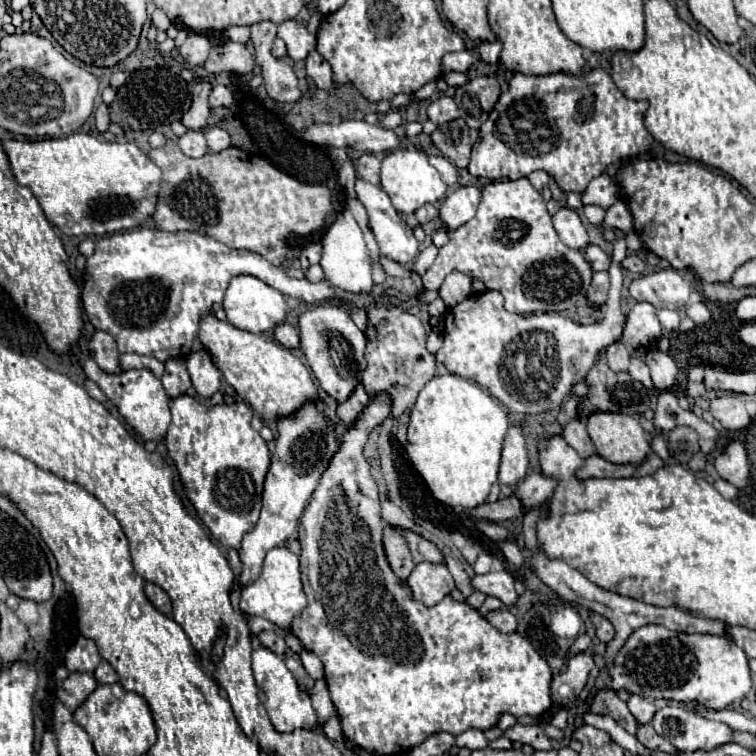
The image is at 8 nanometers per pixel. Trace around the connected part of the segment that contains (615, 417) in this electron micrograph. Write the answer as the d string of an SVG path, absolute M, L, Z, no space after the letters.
M590 413L588 433L598 455L612 463L640 465L650 453L650 443L644 429L626 413Z

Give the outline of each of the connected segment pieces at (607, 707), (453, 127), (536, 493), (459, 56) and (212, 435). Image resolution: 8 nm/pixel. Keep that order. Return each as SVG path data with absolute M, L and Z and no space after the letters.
M602 689L602 693L598 693L592 703L592 713L596 715L610 715L614 717L630 735L636 735L636 729L640 727L640 723L636 721L636 717L630 713L628 705L618 699L618 695L612 689Z
M454 119L450 123L438 125L438 129L430 137L434 147L446 159L450 159L456 167L466 167L472 145L478 139L478 131L470 129L462 119Z
M532 471L516 485L516 497L520 499L524 511L540 507L550 497L552 491L554 491L554 481L542 477L540 471Z
M470 51L448 53L448 55L442 59L444 73L448 73L448 71L462 71L462 73L466 73L472 63L474 63L474 57L470 55Z
M190 395L170 399L168 405L172 423L166 435L166 449L174 461L184 493L212 537L226 547L240 549L244 533L258 521L262 485L270 467L268 445L250 427L252 409L246 403L212 405L208 409Z

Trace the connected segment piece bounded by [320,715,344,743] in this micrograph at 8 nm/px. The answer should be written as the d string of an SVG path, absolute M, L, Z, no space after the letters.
M334 715L330 721L326 721L326 725L320 727L324 731L324 735L336 743L344 743L344 733L342 733L342 725L340 719Z

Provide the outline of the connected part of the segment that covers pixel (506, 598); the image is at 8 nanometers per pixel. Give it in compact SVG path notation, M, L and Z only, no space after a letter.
M490 571L486 575L476 575L472 579L472 585L476 591L482 591L486 595L498 597L504 605L516 605L518 593L514 589L514 575L508 571Z

